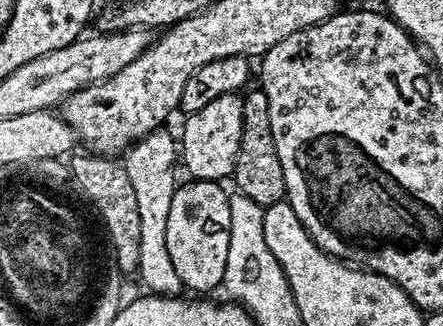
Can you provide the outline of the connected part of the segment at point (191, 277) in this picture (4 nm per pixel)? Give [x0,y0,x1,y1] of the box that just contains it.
[166,180,230,294]

